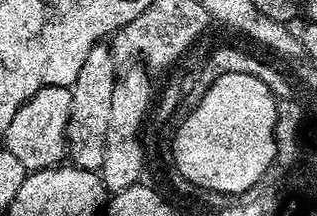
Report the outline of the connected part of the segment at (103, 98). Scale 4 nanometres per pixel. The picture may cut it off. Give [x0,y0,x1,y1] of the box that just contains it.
[66,43,116,170]

